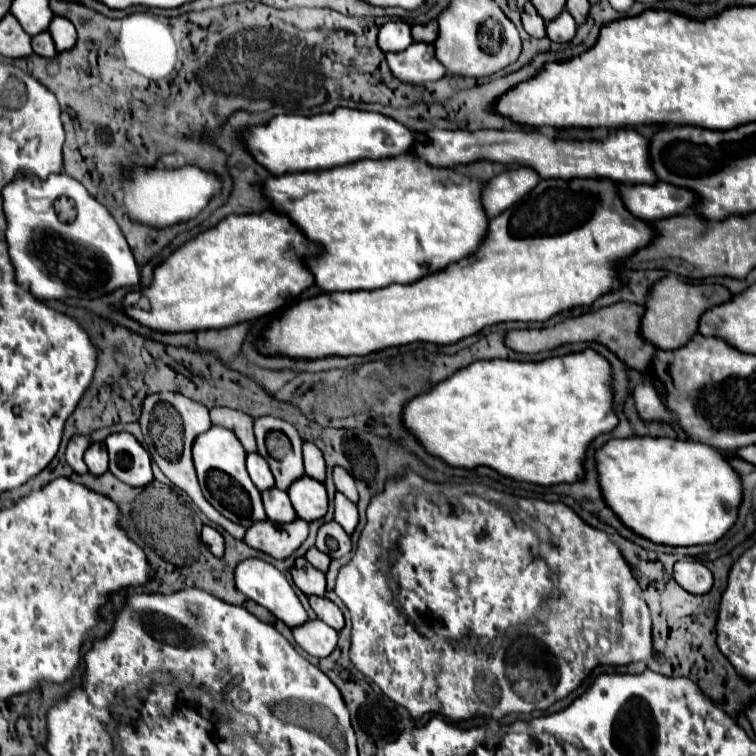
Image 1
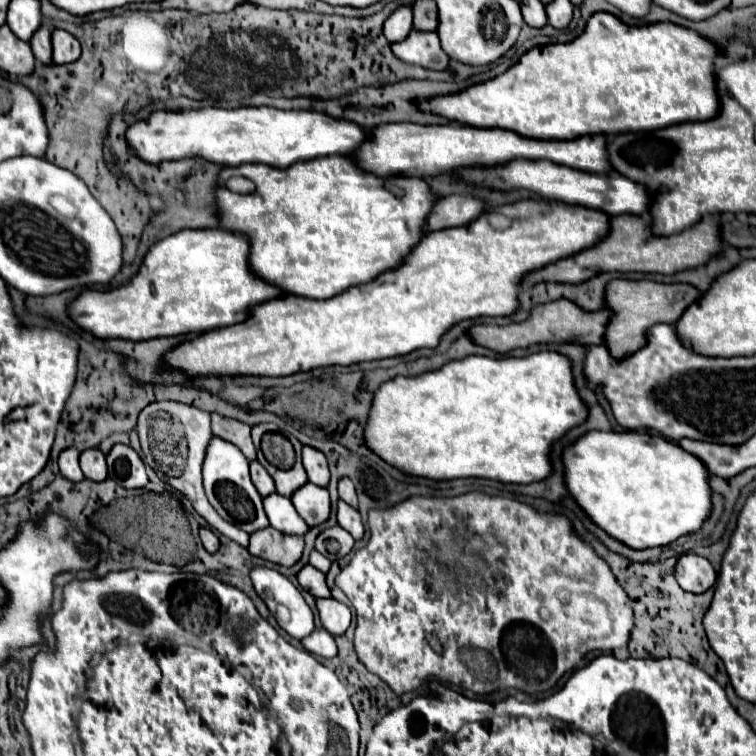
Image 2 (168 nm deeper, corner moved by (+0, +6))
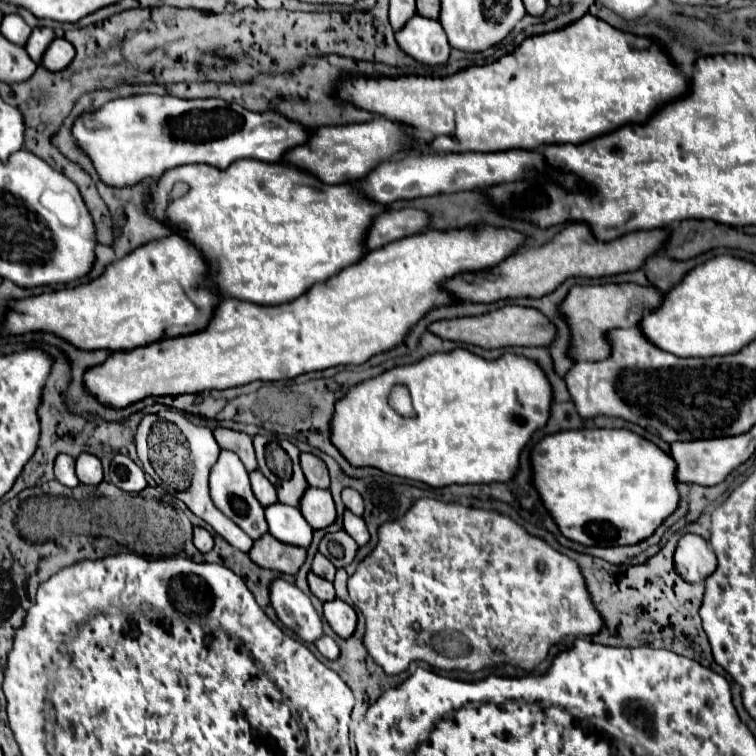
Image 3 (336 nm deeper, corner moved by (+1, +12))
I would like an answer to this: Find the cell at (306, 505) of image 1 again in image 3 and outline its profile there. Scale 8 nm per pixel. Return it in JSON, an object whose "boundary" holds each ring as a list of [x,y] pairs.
{"boundary":[[[308,488],[300,500],[300,512],[314,530],[328,528],[336,520],[336,508],[330,490]]]}

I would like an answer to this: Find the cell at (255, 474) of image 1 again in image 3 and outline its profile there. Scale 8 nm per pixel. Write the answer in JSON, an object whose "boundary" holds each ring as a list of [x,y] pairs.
{"boundary":[[[260,470],[250,472],[250,482],[252,482],[252,492],[254,492],[256,500],[258,500],[264,508],[278,502],[278,498],[276,498],[276,490],[272,488],[272,484],[268,482],[268,478],[266,478]]]}

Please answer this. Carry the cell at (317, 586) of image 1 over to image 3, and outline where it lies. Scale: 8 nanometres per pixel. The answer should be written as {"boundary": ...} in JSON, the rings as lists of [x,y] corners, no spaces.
{"boundary":[[[314,572],[308,574],[308,584],[310,584],[312,594],[314,594],[320,602],[330,602],[330,600],[336,598],[336,592],[334,592],[332,582],[328,582],[328,580],[320,578],[320,576],[316,576]]]}

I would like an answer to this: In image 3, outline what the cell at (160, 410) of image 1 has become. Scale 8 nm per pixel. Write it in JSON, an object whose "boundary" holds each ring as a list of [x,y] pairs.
{"boundary":[[[162,410],[160,414],[148,414],[142,418],[136,432],[136,450],[142,462],[142,468],[152,478],[158,478],[174,490],[174,496],[182,500],[198,518],[208,522],[228,544],[242,552],[250,552],[252,538],[246,536],[232,520],[228,520],[212,502],[208,492],[208,476],[212,466],[220,456],[220,446],[216,444],[212,430],[206,426],[196,426],[186,420],[182,412]]]}

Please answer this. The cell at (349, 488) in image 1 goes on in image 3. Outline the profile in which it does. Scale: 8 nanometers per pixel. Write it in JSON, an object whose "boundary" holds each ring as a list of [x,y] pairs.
{"boundary":[[[346,488],[346,490],[342,492],[342,502],[344,502],[344,506],[346,506],[352,514],[356,514],[356,516],[362,516],[362,514],[364,514],[362,496],[360,496],[356,490]]]}

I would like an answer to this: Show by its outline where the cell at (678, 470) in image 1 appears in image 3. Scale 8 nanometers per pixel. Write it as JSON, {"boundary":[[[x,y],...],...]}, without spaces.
{"boundary":[[[580,428],[544,436],[530,452],[532,486],[562,536],[582,546],[638,544],[678,506],[672,456],[630,430]]]}

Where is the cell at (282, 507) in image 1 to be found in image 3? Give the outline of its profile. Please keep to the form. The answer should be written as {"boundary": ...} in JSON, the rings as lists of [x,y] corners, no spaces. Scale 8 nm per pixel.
{"boundary":[[[280,502],[266,508],[266,520],[270,526],[270,534],[290,546],[308,548],[312,542],[312,528],[304,520],[298,508],[288,508]]]}

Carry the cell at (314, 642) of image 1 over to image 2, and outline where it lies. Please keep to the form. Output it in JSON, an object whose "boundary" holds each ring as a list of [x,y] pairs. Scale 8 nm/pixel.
{"boundary":[[[315,628],[307,638],[301,640],[301,644],[311,654],[317,654],[317,656],[323,656],[323,658],[333,658],[337,654],[335,638],[325,628]]]}

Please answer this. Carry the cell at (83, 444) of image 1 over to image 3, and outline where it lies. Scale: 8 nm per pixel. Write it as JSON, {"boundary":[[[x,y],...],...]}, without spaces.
{"boundary":[[[58,456],[56,458],[56,466],[54,466],[54,476],[60,484],[68,486],[68,488],[74,488],[78,486],[80,482],[76,480],[76,472],[74,472],[74,460],[68,458],[68,456]]]}

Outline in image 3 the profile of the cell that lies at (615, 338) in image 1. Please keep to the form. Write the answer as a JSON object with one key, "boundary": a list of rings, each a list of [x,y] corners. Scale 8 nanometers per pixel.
{"boundary":[[[504,306],[504,308],[498,308],[484,316],[432,322],[428,326],[428,330],[432,334],[436,334],[438,338],[474,344],[474,346],[480,346],[486,350],[506,348],[506,346],[548,346],[556,334],[554,326],[548,322],[546,316],[542,316],[542,312],[532,310],[532,308],[522,308],[522,306]]]}

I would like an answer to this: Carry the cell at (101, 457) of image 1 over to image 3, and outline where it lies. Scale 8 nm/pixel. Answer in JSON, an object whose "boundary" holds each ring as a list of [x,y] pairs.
{"boundary":[[[84,454],[76,460],[76,476],[82,484],[100,484],[102,482],[102,464],[96,456]]]}

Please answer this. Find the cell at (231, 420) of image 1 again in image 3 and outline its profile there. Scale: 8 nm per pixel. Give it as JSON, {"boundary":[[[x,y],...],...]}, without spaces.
{"boundary":[[[216,428],[214,438],[216,438],[216,442],[222,450],[236,452],[248,472],[254,472],[258,468],[254,448],[252,448],[252,438],[248,434],[234,432],[234,430],[228,430],[228,428]]]}

